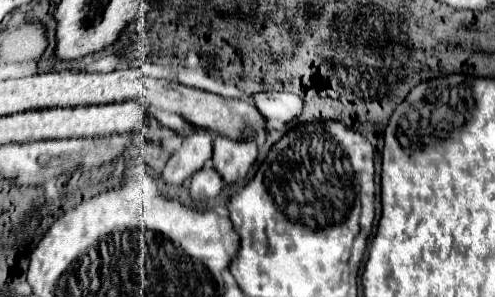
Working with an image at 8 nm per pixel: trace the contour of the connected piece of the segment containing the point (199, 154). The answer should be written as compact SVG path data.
M197 129L197 133L191 133L183 139L181 147L169 157L163 179L171 185L183 185L195 171L199 171L209 159L211 159L211 147L213 147L213 135L205 129Z

